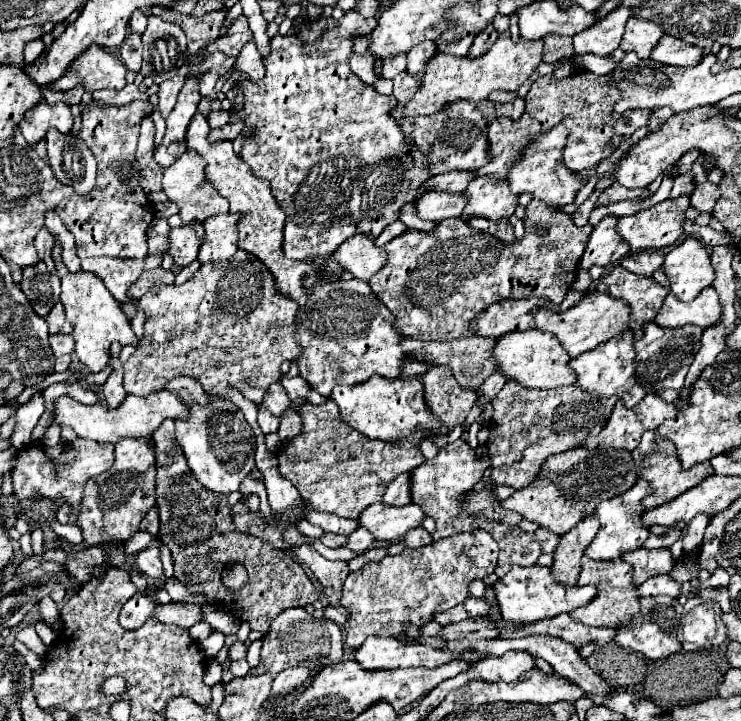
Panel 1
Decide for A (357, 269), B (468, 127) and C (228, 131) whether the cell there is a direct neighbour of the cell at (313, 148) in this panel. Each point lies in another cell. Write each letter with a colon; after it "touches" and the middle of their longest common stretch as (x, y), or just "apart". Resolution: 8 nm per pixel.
A: touches (349, 238)
B: touches (413, 146)
C: touches (237, 121)

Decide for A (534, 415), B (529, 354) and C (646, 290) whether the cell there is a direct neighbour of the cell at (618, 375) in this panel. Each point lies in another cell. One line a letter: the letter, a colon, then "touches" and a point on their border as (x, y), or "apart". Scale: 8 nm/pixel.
A: touches (594, 394)
B: touches (571, 370)
C: touches (632, 334)

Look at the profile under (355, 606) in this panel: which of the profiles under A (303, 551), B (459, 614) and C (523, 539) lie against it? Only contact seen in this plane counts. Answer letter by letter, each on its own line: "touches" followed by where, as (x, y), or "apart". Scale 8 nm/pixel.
A: touches (342, 587)
B: touches (446, 610)
C: touches (498, 551)

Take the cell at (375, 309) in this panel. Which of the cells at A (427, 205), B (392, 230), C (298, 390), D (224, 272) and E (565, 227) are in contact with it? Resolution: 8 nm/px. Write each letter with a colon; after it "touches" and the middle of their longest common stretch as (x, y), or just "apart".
A: apart
B: apart
C: touches (305, 381)
D: touches (293, 335)
E: touches (386, 307)

